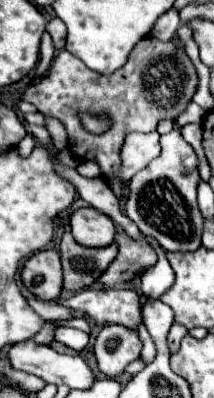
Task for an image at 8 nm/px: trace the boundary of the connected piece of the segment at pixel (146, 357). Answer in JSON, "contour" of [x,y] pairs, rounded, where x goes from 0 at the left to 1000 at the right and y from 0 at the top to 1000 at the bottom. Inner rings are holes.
{"contour":[[[659,812],[650,817],[650,832],[659,832],[659,857],[668,857],[668,882],[659,882],[659,907],[678,912],[678,917],[696,917],[715,902],[724,902],[724,892],[734,892],[734,877],[724,877],[724,862],[715,862],[715,852],[706,852],[706,842],[687,837],[687,822]]]}

